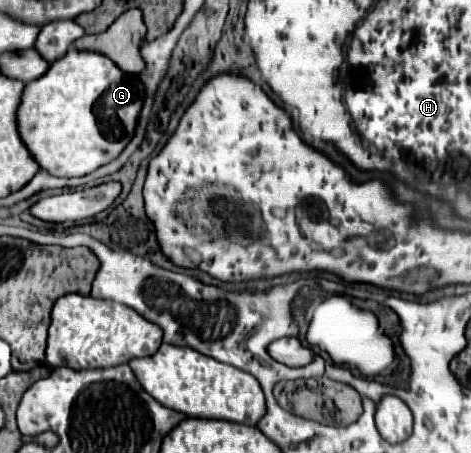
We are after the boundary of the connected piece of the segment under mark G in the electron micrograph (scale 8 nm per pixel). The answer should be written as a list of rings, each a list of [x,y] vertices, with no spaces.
[[[70,48],[50,70],[30,82],[18,108],[18,130],[36,162],[54,176],[76,178],[116,160],[132,140],[146,86],[138,74],[122,74],[98,52]]]

